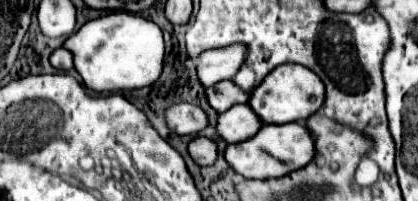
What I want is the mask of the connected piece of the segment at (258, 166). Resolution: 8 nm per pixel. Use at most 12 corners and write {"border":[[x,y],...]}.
{"border":[[300,122],[264,124],[230,144],[240,176],[266,180],[304,168],[316,154]]}

